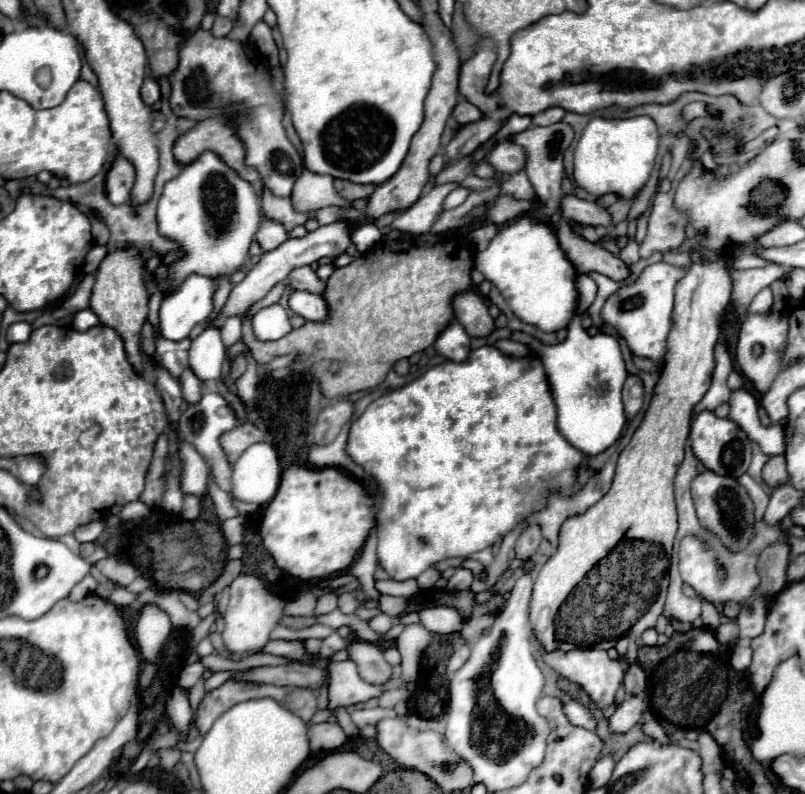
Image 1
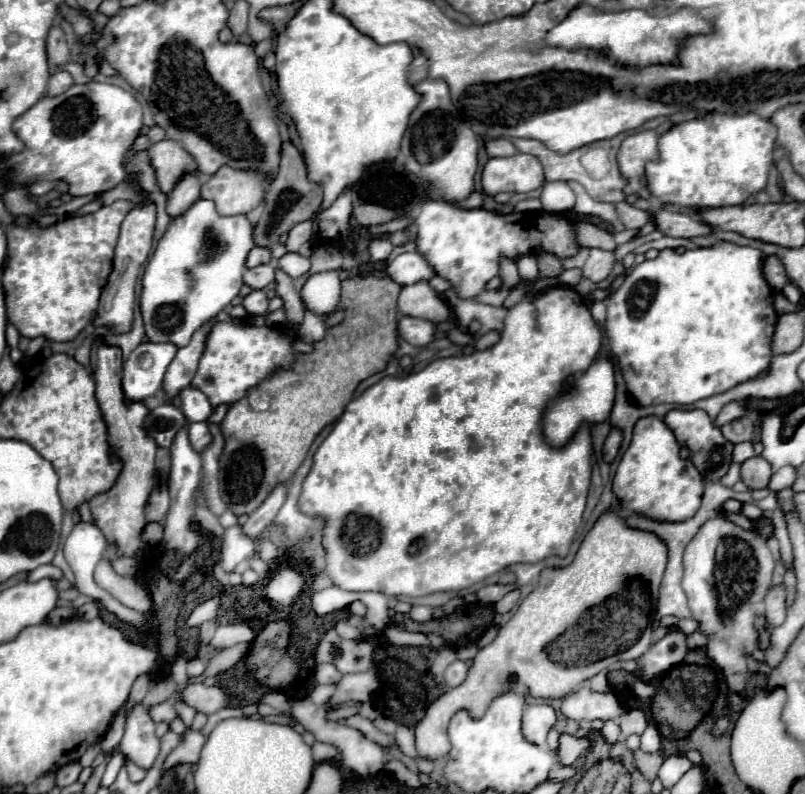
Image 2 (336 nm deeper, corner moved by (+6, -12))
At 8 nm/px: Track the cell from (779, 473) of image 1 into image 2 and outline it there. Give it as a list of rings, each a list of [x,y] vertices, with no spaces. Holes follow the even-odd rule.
[[[754,456],[750,460],[744,460],[740,466],[742,482],[754,490],[754,488],[766,488],[772,478],[772,468],[762,456]]]

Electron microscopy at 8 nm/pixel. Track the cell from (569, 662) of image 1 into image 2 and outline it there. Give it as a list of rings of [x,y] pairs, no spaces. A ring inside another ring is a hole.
[[[582,684],[576,692],[562,700],[562,714],[572,720],[618,720],[622,714],[614,694],[592,692],[588,684]]]

